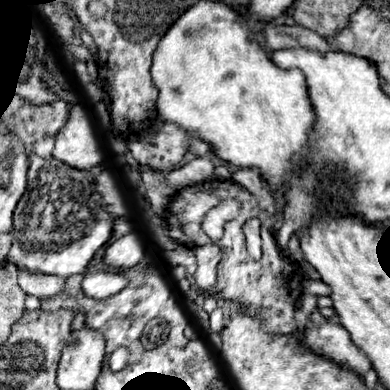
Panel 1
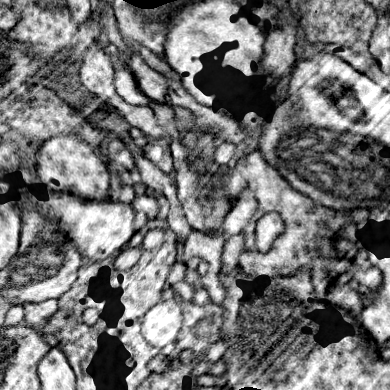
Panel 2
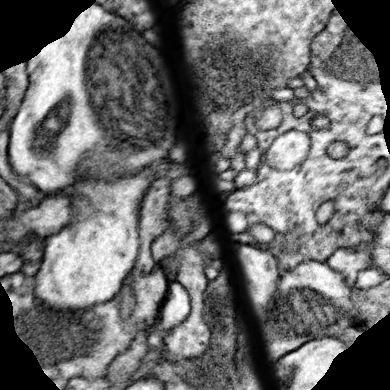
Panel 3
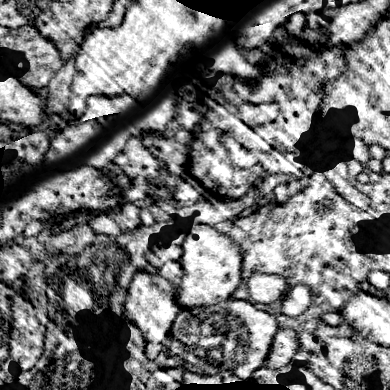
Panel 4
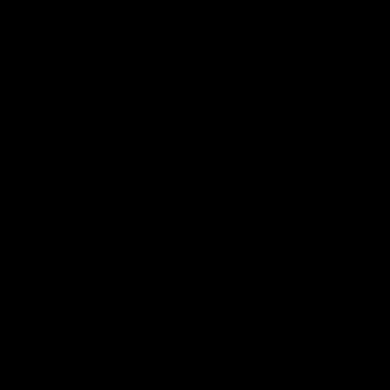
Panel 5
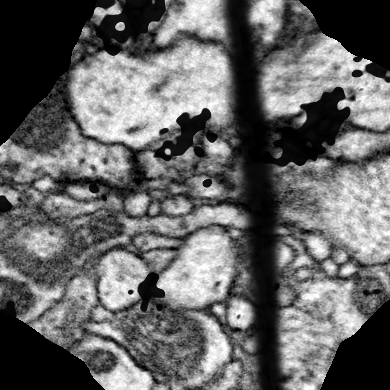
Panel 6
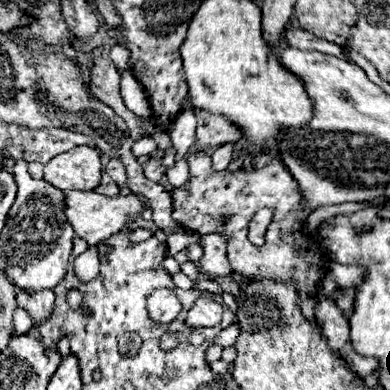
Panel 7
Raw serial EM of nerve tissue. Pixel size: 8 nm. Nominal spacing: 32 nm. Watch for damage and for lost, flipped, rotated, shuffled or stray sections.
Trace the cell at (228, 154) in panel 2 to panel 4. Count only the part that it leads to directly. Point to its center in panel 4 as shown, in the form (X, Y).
(174, 154)

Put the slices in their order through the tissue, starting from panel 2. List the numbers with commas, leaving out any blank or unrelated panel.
2, 3, 7, 6, 4, 1

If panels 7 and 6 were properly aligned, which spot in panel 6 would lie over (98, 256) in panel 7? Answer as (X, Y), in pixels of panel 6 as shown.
(242, 299)

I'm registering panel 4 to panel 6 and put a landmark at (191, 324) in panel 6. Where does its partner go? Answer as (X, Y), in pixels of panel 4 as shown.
(227, 317)

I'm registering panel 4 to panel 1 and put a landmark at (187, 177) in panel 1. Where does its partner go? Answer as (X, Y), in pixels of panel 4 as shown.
(179, 164)

